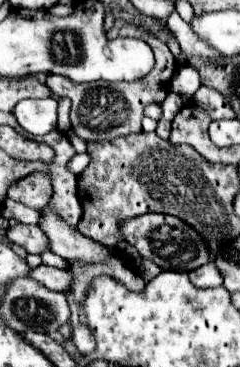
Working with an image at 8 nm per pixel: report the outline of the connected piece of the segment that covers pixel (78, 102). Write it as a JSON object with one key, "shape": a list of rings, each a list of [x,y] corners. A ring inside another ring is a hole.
{"shape":[[[115,20],[115,26],[107,32],[107,38],[115,40],[115,38],[123,38],[123,36],[141,38],[143,42],[147,42],[151,46],[151,50],[155,54],[155,68],[145,78],[139,78],[137,82],[117,82],[117,84],[109,84],[109,82],[79,84],[65,76],[55,76],[55,74],[47,76],[45,84],[49,86],[49,90],[55,96],[67,96],[71,100],[73,132],[87,142],[89,140],[113,140],[117,136],[141,132],[141,118],[143,118],[145,104],[161,102],[167,94],[167,84],[175,70],[175,58],[173,58],[169,46],[139,26],[129,26],[123,20]]]}

